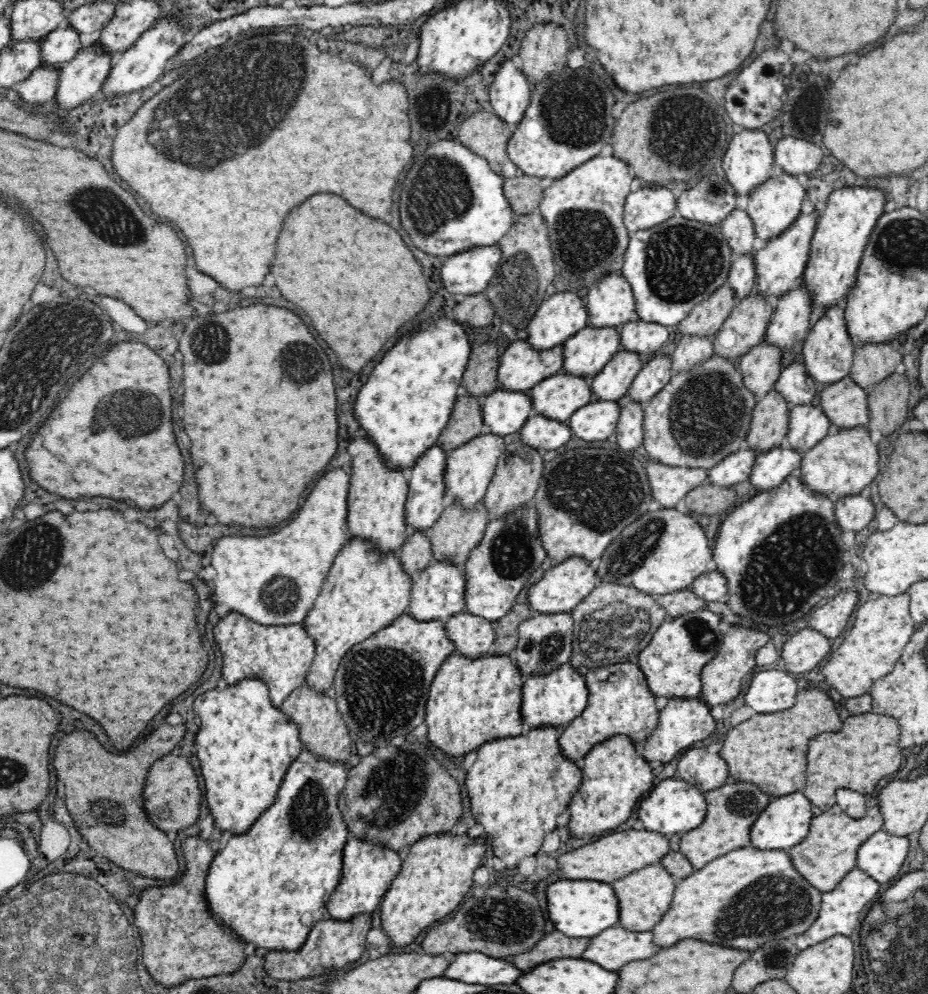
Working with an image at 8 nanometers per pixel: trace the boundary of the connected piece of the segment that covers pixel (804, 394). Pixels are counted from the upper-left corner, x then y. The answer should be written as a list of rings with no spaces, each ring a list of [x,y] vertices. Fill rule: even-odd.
[[[787,362],[775,384],[775,391],[785,398],[790,406],[808,404],[814,400],[816,382],[807,373],[804,365]]]

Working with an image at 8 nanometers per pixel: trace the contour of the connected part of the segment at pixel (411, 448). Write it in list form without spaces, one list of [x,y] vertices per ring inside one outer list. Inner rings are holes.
[[[442,316],[434,322],[424,322],[414,334],[402,336],[402,340],[386,352],[378,368],[374,368],[372,376],[358,392],[354,416],[358,418],[368,438],[376,444],[380,456],[389,468],[410,471],[416,466],[418,458],[437,442],[438,436],[448,424],[455,400],[461,393],[460,386],[471,350],[471,343],[464,332],[464,327],[452,318]]]

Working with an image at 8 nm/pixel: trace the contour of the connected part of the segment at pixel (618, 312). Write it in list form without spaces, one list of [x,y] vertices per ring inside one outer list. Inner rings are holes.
[[[619,271],[600,276],[588,289],[586,306],[592,328],[618,327],[638,320],[632,287]]]

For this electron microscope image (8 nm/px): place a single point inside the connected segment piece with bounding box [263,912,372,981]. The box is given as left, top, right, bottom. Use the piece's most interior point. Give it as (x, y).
(331, 944)

